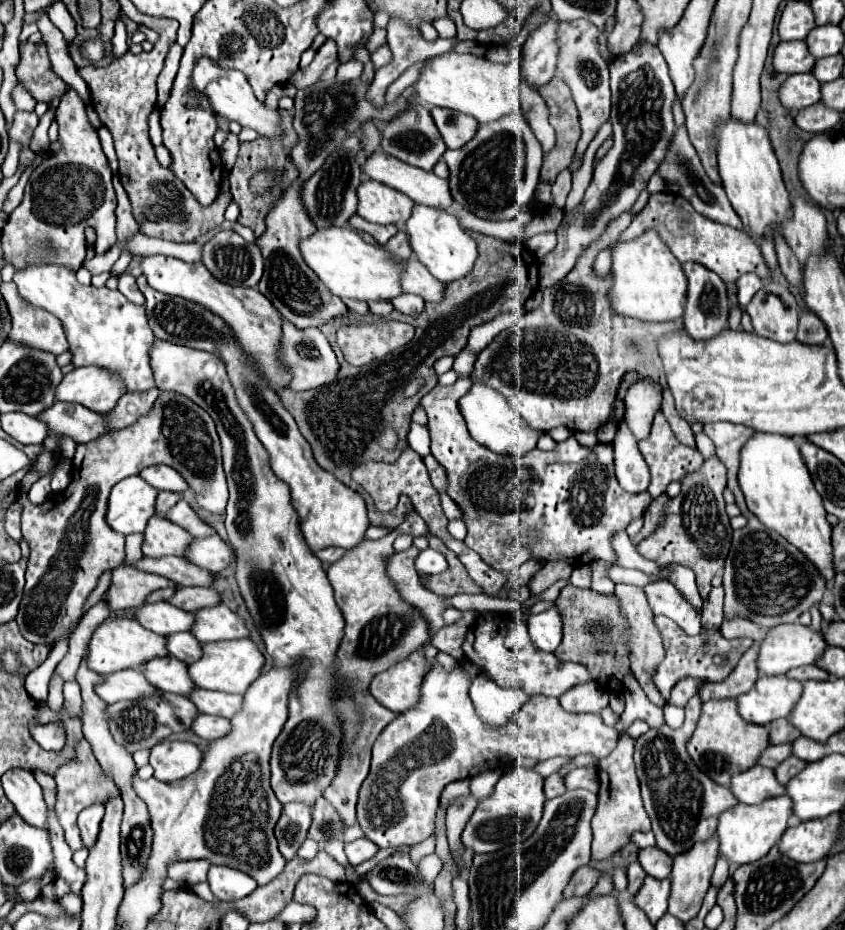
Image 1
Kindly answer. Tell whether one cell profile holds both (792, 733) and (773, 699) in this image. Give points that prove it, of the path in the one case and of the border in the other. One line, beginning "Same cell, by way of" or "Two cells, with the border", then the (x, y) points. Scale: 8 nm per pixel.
Two cells, with the border (767, 726), (770, 722), (776, 721), (777, 719), (788, 718)

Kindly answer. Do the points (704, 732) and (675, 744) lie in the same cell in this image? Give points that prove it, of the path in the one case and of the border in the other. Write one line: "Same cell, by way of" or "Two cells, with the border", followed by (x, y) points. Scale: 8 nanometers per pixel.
Two cells, with the border (702, 702), (701, 714), (693, 734), (688, 738), (686, 750), (689, 752), (690, 758), (695, 762), (695, 765), (706, 775)

